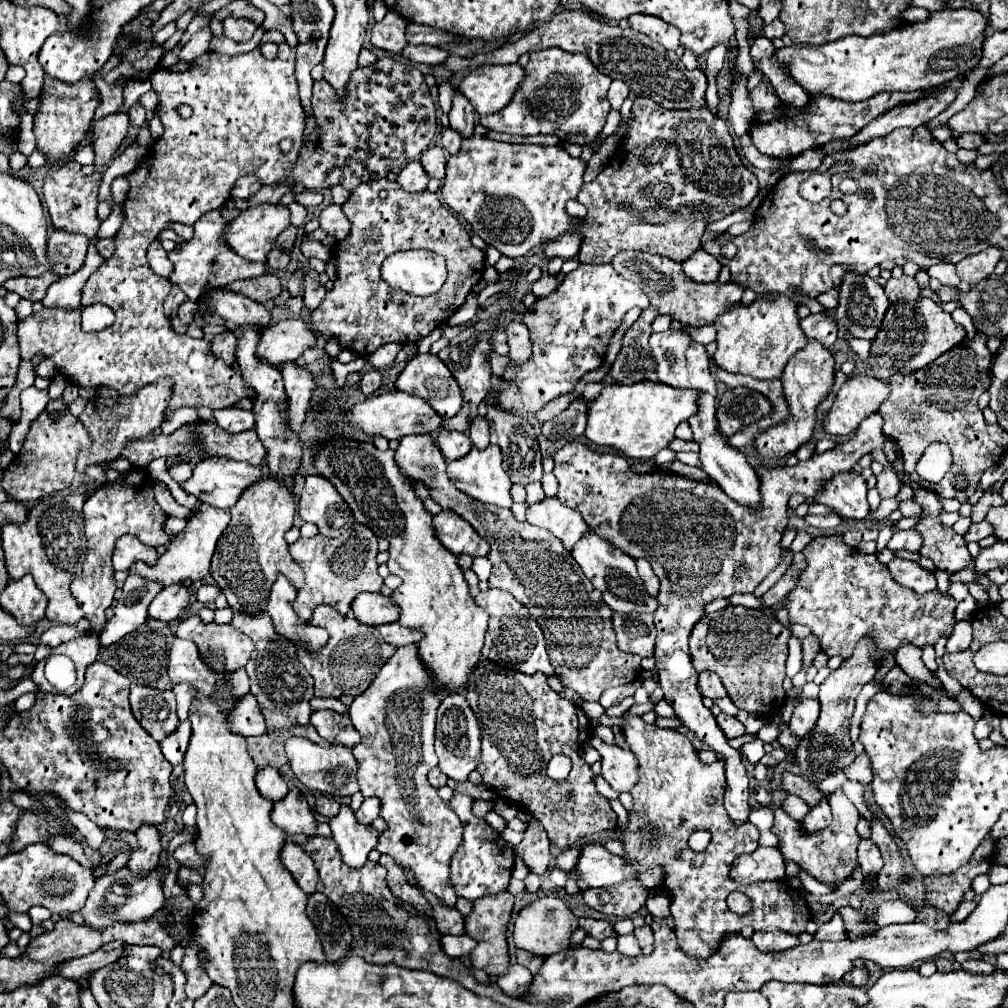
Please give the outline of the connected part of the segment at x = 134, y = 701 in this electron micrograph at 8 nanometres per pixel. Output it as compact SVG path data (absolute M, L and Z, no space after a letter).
M131 685L131 709L141 727L157 741L171 735L177 725L173 691L159 691L145 685Z

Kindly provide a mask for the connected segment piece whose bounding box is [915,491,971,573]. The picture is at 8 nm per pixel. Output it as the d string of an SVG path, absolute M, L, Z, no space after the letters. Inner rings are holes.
M915 491L915 501L923 507L923 521L915 527L923 535L921 555L929 557L937 569L947 573L965 569L971 561L967 543L963 535L939 523L941 499L931 491Z

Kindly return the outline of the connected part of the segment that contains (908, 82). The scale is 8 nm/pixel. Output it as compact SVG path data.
M941 9L931 11L925 21L917 23L905 23L901 27L891 29L889 33L873 33L869 37L861 35L849 35L825 45L791 45L775 51L775 57L785 63L791 71L791 77L807 91L807 93L827 93L835 99L845 101L865 101L867 97L873 97L875 93L883 91L919 91L929 89L941 83L947 83L967 71L971 71L983 53L983 41L985 41L985 29L987 29L987 17L977 9Z

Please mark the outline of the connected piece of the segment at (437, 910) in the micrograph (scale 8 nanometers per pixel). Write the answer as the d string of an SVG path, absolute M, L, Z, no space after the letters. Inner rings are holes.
M423 893L431 905L433 905L433 917L435 917L435 923L437 923L437 929L441 935L463 935L465 929L463 929L463 915L457 911L457 909L447 909L443 905L439 905L439 901L433 897L433 893Z

